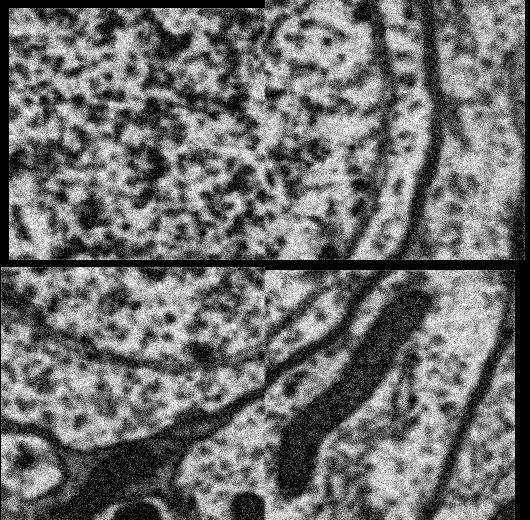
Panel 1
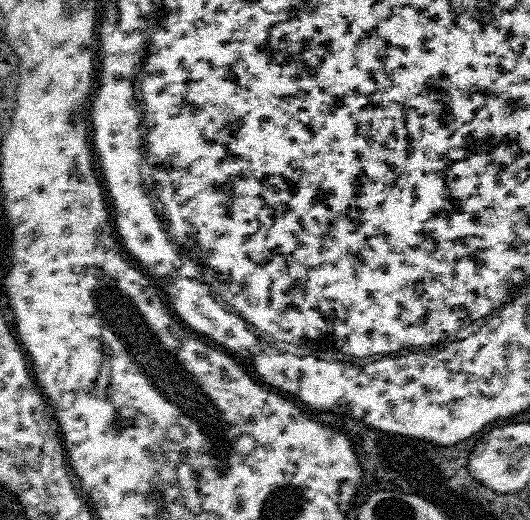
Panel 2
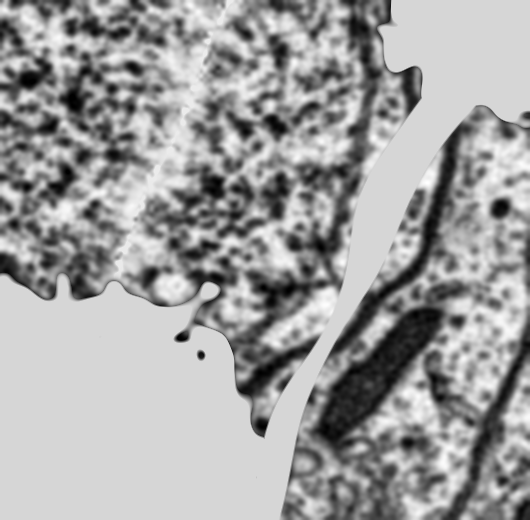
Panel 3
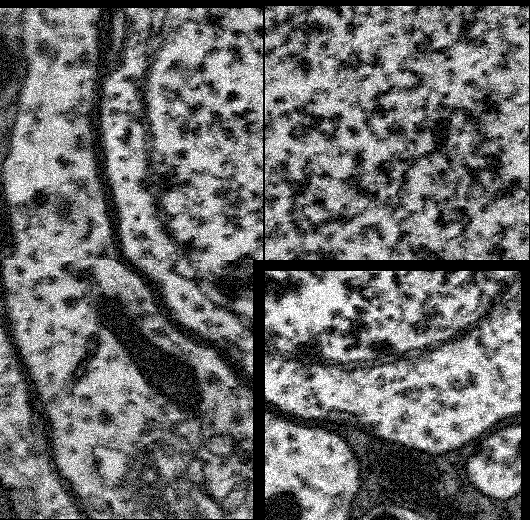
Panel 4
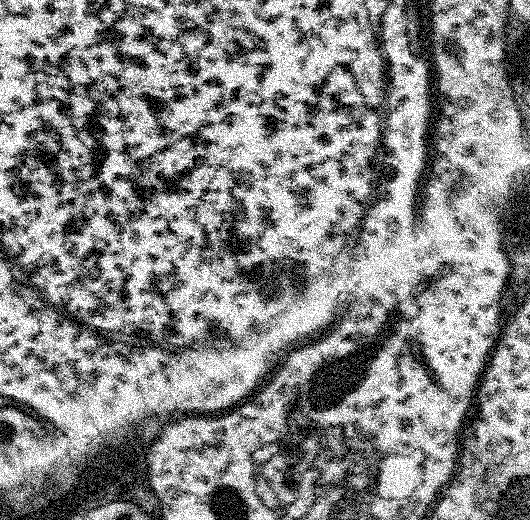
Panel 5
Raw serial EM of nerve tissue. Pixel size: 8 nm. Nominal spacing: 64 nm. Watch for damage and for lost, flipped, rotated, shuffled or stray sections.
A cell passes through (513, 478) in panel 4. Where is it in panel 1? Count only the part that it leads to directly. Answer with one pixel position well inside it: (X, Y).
(25, 463)

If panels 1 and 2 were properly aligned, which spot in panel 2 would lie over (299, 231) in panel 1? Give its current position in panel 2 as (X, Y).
(224, 232)

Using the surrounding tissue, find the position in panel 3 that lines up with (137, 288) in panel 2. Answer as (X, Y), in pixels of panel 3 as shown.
(399, 304)

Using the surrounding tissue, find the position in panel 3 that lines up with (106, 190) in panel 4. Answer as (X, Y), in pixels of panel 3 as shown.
(435, 201)

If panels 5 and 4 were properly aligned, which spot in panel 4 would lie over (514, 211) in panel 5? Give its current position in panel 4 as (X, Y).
(5, 215)

